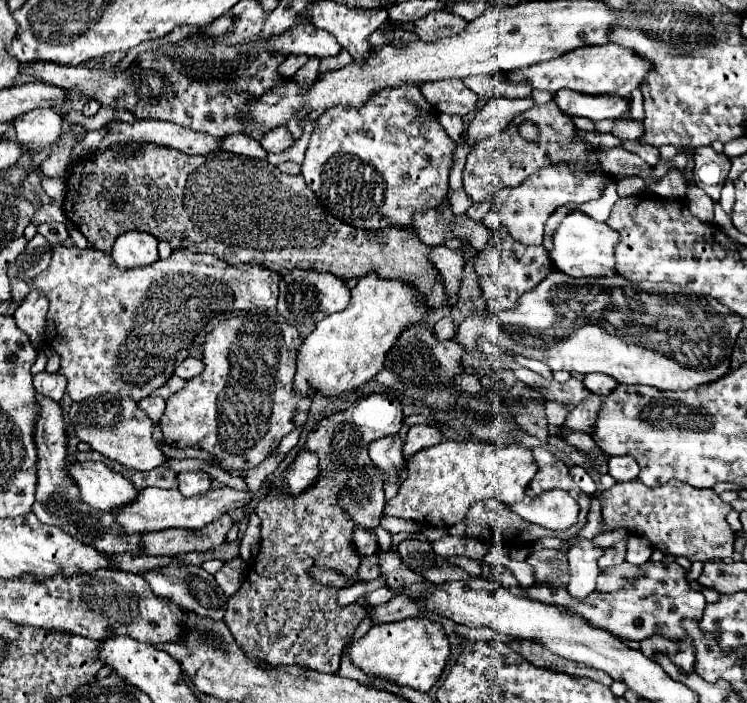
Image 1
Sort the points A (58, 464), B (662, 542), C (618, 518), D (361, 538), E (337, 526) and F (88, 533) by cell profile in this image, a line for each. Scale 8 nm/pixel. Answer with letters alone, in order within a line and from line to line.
A F
B C
D
E

